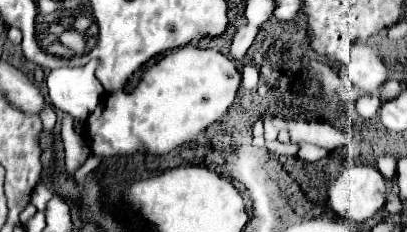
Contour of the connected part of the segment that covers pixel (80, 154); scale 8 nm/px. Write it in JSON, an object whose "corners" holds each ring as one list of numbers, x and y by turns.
{"corners":[[65,113,63,123,61,123,61,139,63,139,63,149,65,149,65,165,67,173,73,175,89,157,89,145,81,135,73,131,73,119]]}

